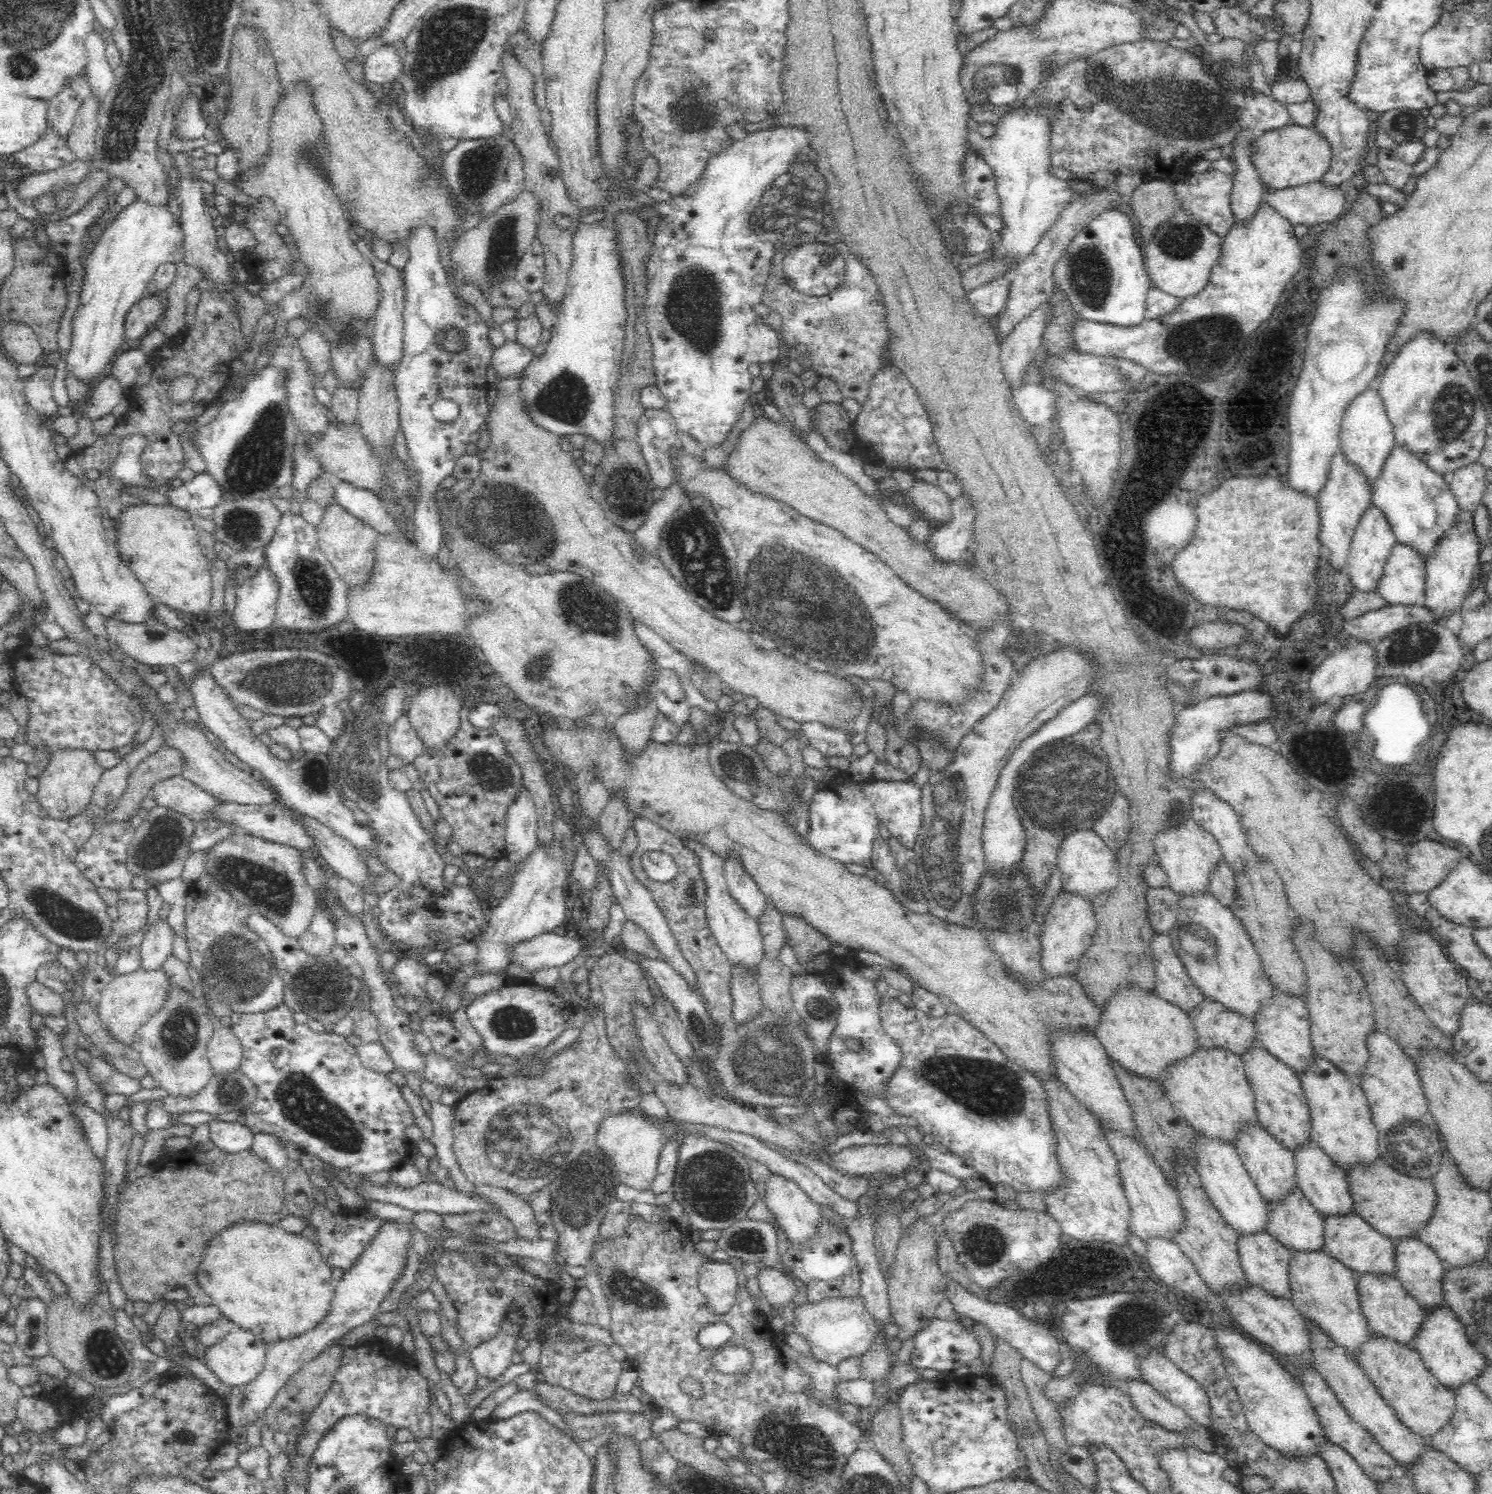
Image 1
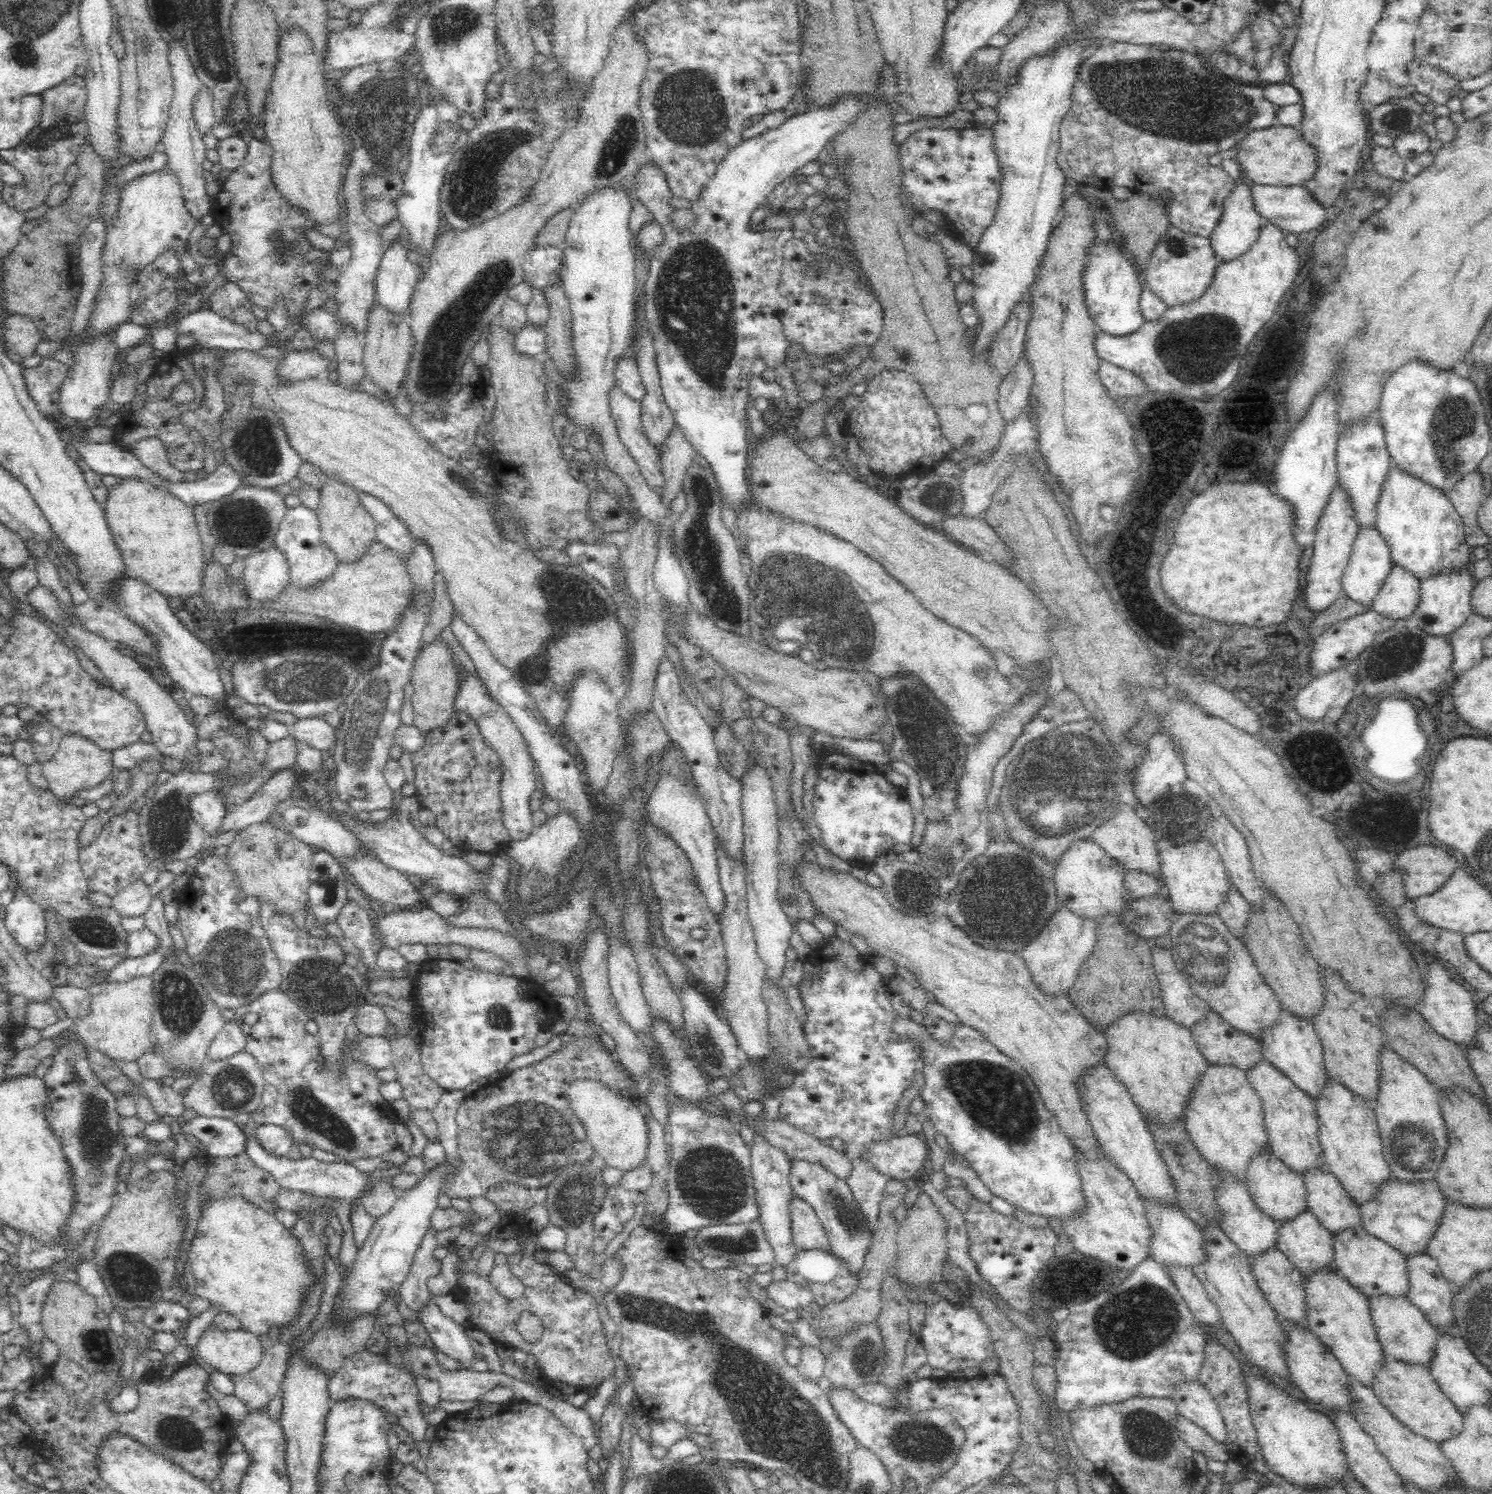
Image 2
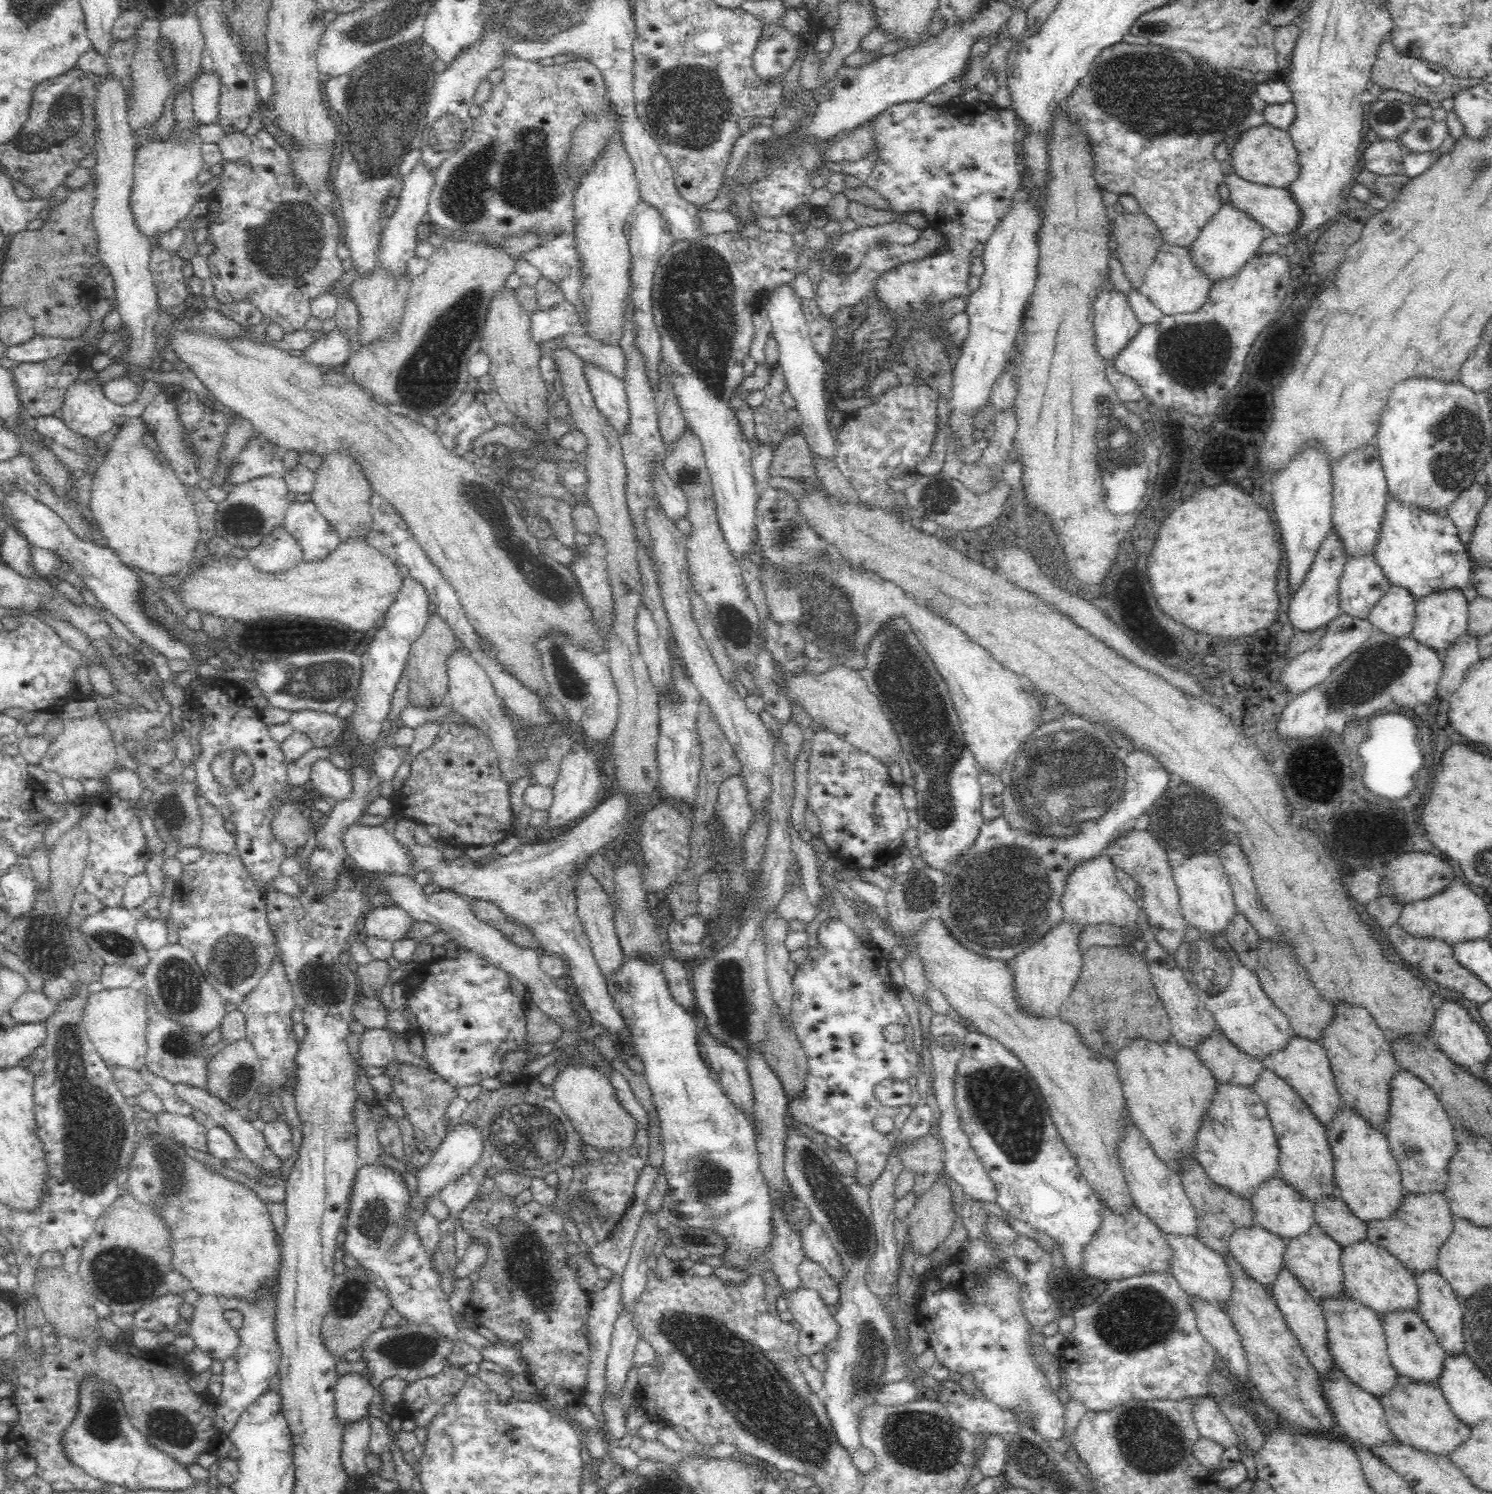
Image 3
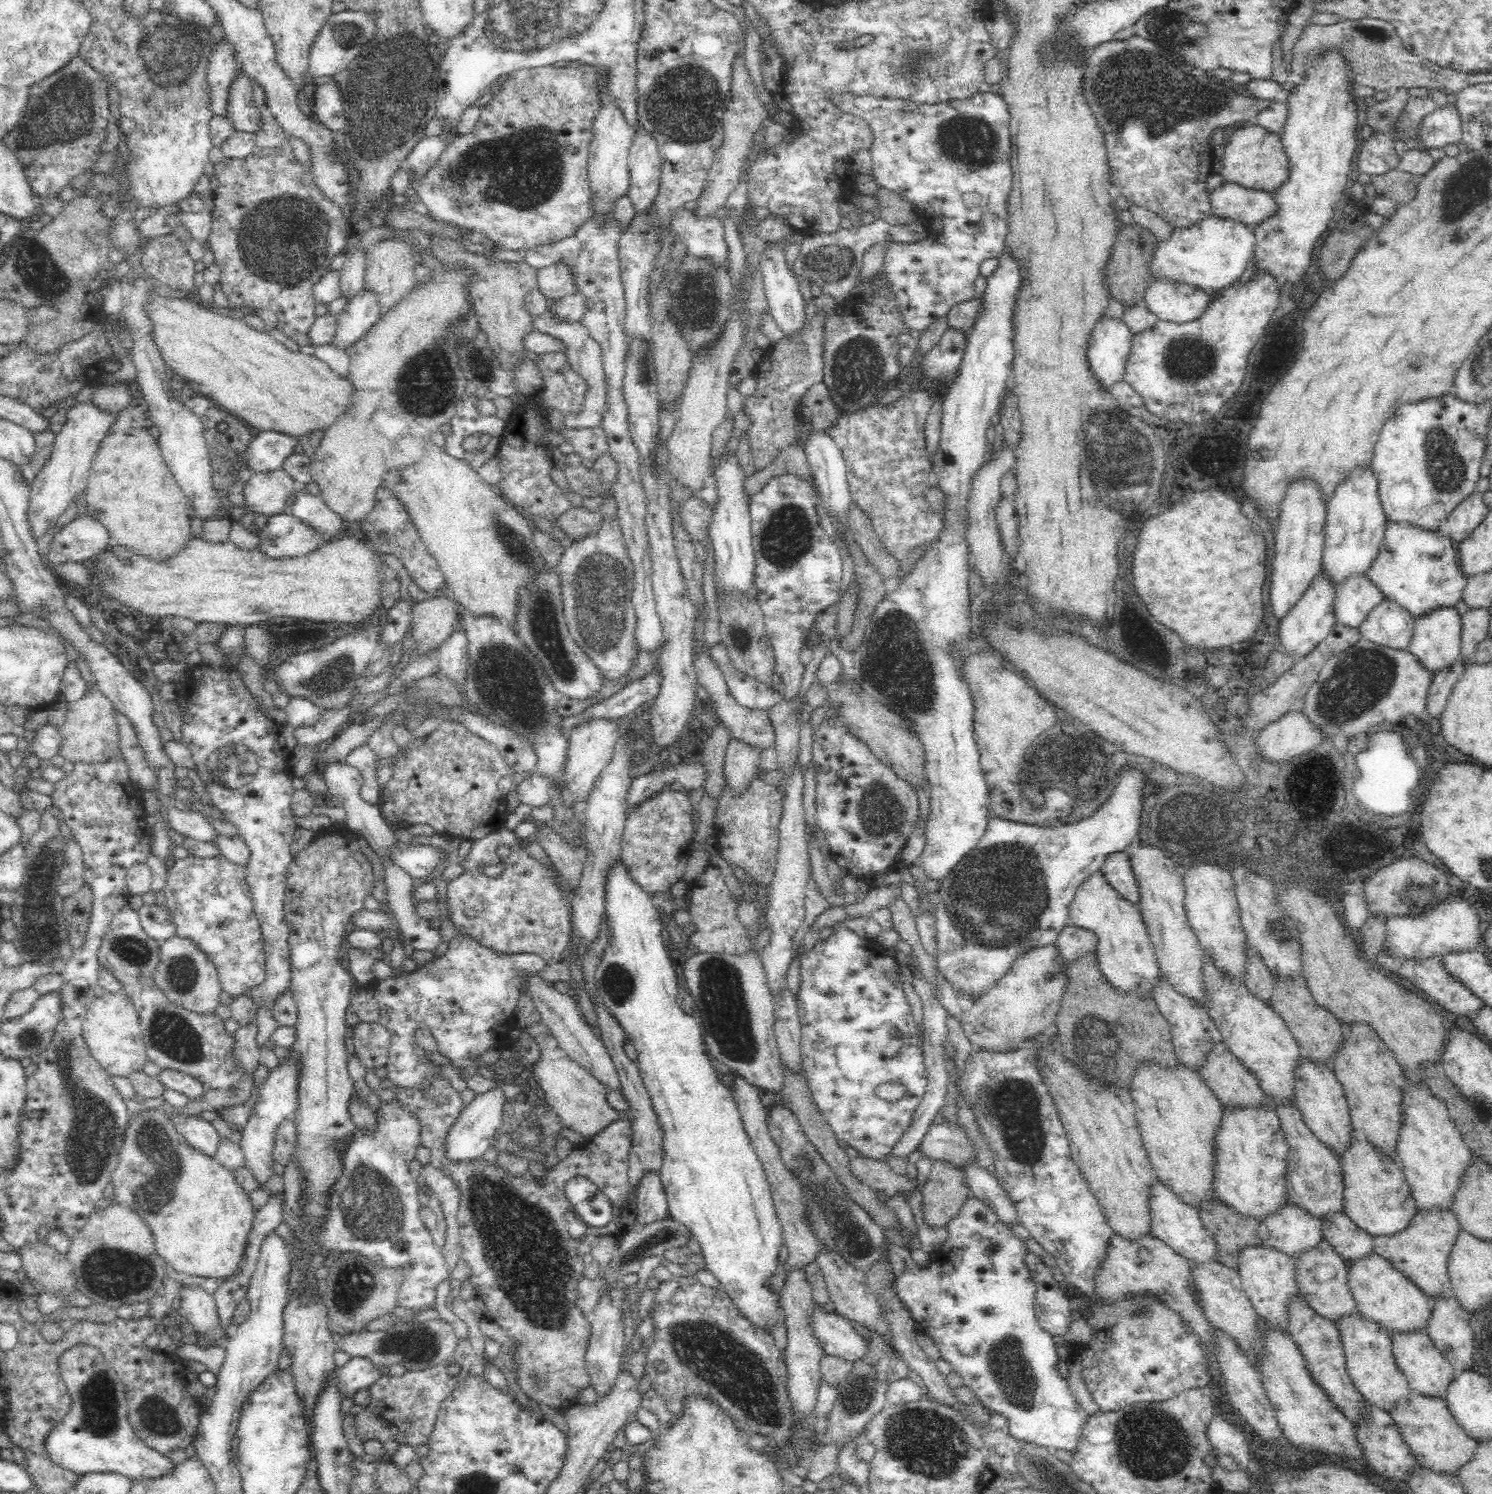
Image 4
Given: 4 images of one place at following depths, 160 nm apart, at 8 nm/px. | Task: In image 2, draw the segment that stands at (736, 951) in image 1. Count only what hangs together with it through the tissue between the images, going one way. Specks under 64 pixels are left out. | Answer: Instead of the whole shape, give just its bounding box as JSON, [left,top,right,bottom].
[645,748,726,922]

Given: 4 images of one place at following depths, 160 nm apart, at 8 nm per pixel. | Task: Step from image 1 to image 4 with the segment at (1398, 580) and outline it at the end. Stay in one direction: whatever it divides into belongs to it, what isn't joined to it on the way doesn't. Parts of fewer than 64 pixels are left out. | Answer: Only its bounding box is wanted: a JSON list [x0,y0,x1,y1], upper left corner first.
[1359,597,1415,649]

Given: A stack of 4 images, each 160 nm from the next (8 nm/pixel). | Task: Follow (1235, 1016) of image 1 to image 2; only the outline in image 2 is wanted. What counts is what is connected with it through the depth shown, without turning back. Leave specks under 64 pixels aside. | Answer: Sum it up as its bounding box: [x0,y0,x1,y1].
[1191,1009,1263,1072]

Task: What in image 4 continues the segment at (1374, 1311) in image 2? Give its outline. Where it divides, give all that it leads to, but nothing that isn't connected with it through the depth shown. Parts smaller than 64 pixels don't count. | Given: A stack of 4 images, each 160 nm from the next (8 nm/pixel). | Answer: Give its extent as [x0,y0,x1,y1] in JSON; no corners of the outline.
[1389,1329,1454,1398]

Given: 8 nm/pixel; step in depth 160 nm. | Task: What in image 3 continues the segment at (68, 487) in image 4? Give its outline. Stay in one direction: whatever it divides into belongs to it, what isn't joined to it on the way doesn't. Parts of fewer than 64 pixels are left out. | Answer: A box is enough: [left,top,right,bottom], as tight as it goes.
[61,376,160,440]

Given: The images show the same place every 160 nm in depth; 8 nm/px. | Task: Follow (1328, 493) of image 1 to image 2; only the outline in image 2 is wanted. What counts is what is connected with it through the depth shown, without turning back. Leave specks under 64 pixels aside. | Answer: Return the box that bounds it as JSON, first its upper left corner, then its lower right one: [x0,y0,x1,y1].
[1304,480,1360,612]

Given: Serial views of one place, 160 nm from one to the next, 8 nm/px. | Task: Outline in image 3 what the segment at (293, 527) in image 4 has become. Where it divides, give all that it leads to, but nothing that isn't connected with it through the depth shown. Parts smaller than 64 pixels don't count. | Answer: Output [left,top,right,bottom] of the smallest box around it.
[247,528,302,573]

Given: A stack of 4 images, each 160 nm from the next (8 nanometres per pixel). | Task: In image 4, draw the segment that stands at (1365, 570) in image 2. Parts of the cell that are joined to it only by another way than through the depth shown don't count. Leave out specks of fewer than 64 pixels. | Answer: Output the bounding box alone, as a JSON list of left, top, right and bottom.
[1336,573,1384,627]

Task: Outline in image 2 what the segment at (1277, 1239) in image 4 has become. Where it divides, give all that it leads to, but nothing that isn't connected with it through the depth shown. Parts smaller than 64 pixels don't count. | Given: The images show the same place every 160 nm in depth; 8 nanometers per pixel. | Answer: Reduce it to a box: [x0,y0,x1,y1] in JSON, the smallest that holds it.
[1244,1144,1306,1222]

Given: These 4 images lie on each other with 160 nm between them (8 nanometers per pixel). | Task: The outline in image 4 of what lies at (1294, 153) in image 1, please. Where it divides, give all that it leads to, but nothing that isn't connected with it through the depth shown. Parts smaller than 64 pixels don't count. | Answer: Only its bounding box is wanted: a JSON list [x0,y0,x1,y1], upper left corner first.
[1217,123,1290,191]

